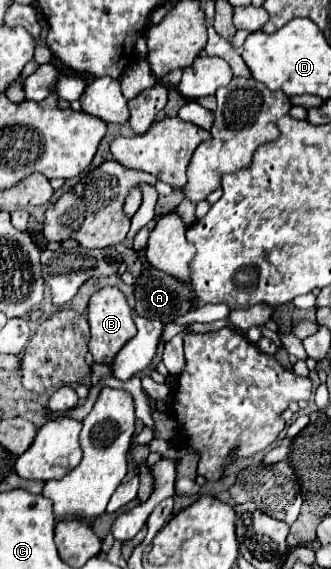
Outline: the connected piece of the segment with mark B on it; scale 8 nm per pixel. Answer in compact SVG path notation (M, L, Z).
M104 286L98 290L88 304L88 324L90 324L90 342L88 350L98 364L112 364L118 350L136 334L136 326L132 320L132 308L128 306L124 294L116 286Z

